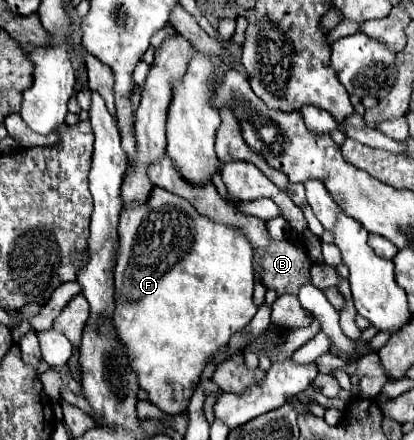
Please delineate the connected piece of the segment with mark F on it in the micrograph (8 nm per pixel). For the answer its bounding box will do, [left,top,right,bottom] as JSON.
[111,187,257,415]

